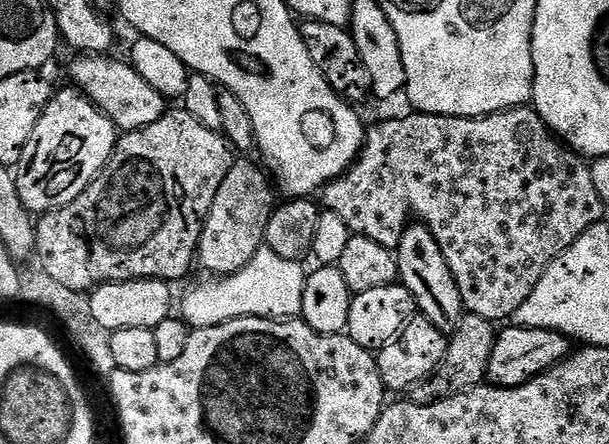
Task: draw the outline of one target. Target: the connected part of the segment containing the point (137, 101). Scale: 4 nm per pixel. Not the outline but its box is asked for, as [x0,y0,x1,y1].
[72,55,167,133]

